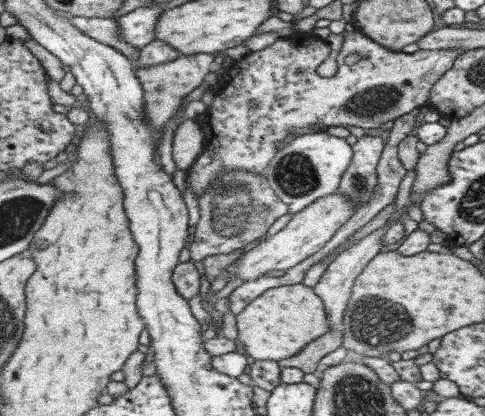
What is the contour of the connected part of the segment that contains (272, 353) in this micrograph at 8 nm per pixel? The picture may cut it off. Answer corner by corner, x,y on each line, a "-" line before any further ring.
303,283
265,290
237,314
236,325
241,351
255,361
291,358
331,330
323,300

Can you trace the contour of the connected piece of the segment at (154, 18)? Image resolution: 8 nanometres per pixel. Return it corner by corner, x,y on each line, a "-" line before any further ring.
140,7
124,16
116,17
120,27
120,37
138,49
146,46
154,39
154,28
164,10
158,7

